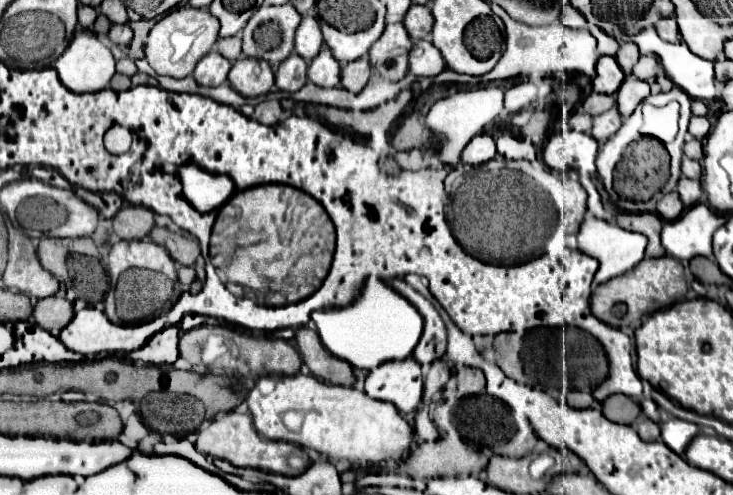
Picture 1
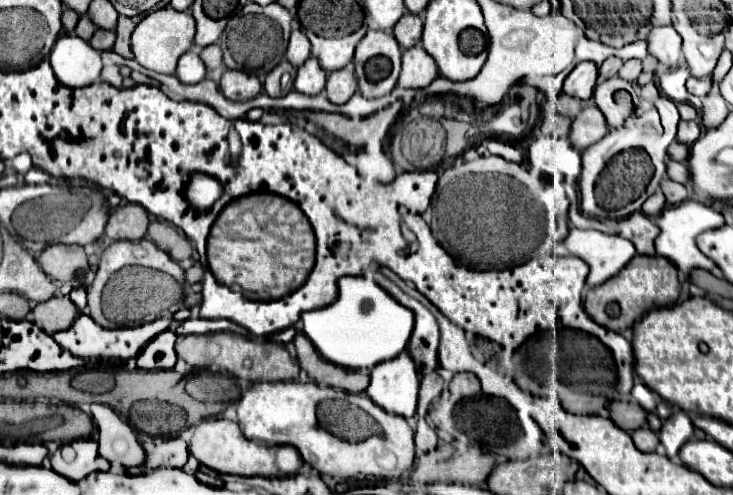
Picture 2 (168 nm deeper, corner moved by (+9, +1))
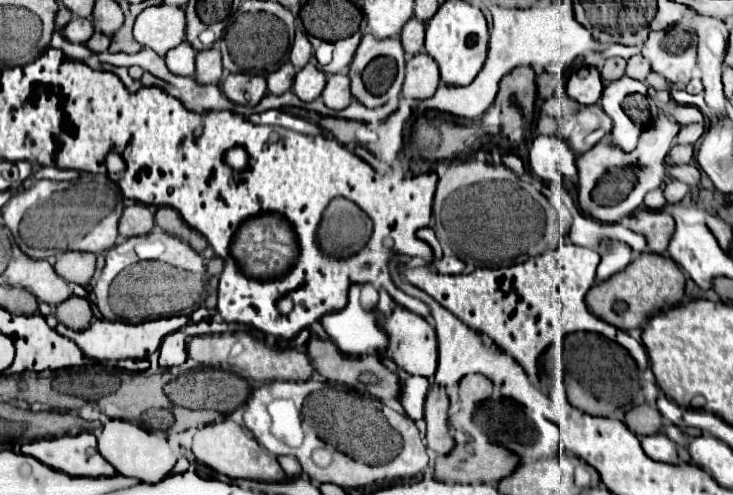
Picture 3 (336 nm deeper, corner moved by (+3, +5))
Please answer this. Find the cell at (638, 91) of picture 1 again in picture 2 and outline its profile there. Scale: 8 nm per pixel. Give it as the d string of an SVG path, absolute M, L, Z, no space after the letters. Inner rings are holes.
M614 76L604 80L594 90L594 102L606 116L610 128L618 128L624 124L626 116L632 112L632 84Z

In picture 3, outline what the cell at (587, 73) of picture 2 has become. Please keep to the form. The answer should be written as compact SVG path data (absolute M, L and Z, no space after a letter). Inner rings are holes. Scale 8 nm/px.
M582 66L580 70L572 72L566 84L566 94L578 104L596 104L600 100L600 92L602 80L600 72L594 66Z

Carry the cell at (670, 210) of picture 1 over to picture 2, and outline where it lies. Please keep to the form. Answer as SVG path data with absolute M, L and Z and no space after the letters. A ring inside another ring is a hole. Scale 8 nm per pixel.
M656 192L656 194L652 194L652 196L642 204L642 212L644 212L646 216L656 216L656 214L660 214L660 212L664 210L664 206L666 206L664 194L662 194L662 192Z

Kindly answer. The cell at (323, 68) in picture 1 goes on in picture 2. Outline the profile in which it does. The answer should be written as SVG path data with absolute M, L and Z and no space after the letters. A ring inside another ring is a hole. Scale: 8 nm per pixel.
M310 56L300 68L298 68L298 76L294 80L294 88L302 94L320 94L324 90L326 84L326 72L318 66L318 62L314 62L314 56Z

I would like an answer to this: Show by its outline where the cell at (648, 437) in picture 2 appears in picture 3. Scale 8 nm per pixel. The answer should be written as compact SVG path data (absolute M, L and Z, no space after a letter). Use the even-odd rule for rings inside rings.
M654 434L654 436L638 436L640 444L644 448L644 452L658 460L658 462L668 462L668 464L678 464L678 452L676 452L676 444L664 434Z

